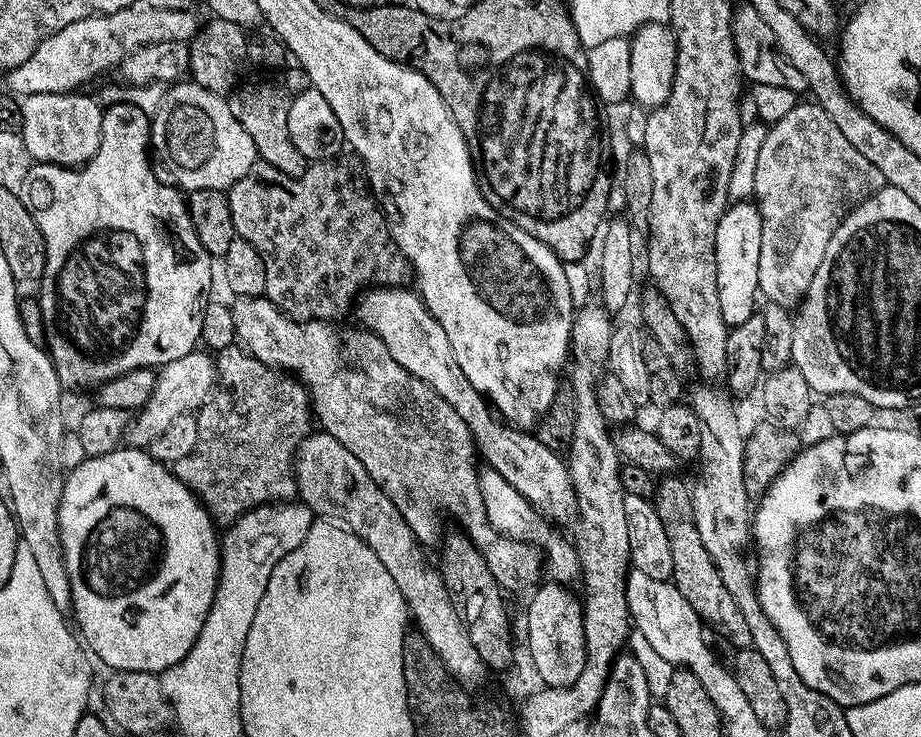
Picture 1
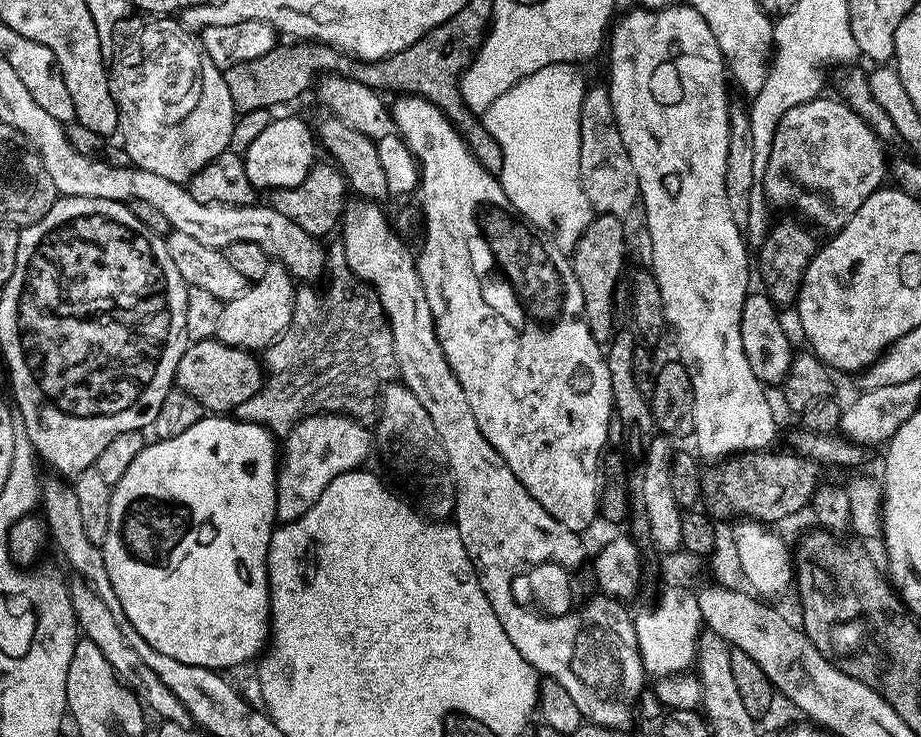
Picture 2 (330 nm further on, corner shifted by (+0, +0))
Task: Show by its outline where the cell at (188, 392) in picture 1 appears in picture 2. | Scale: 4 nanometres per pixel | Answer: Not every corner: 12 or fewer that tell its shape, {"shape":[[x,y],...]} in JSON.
{"shape":[[284,265],[227,301],[215,339],[264,350],[292,321]]}

